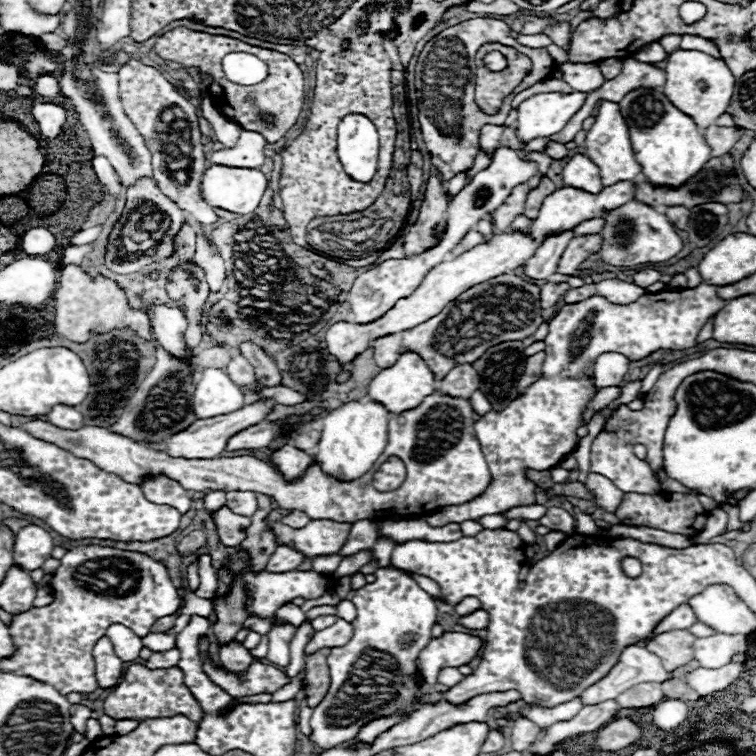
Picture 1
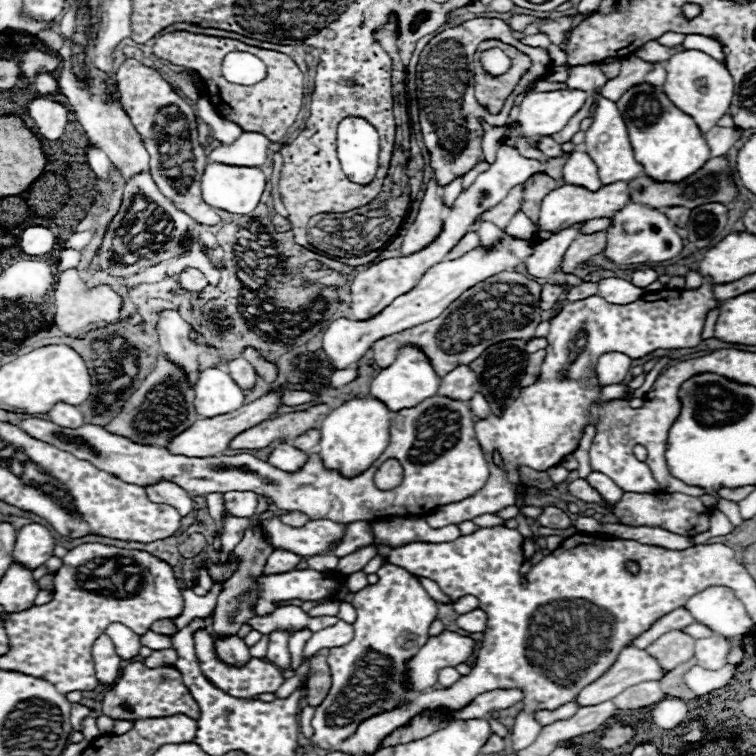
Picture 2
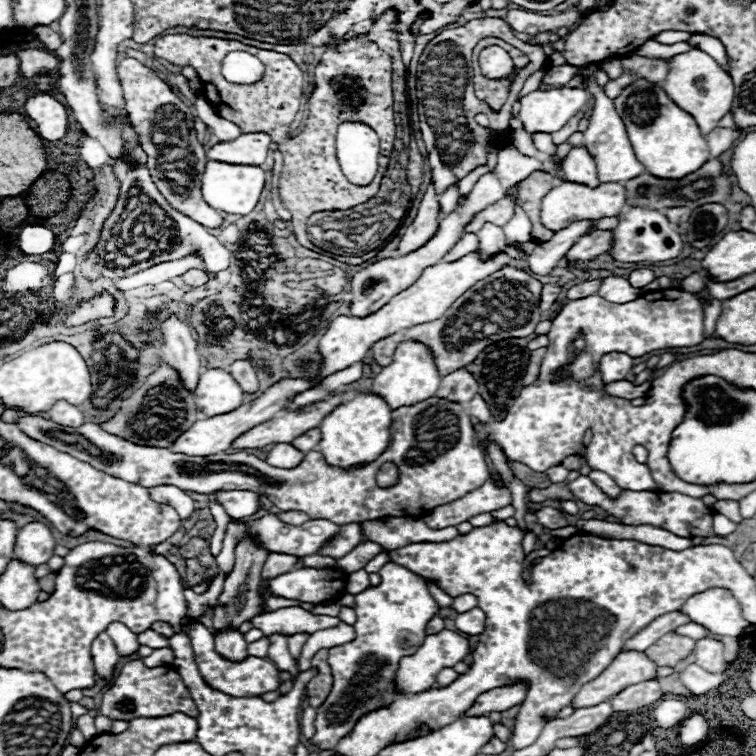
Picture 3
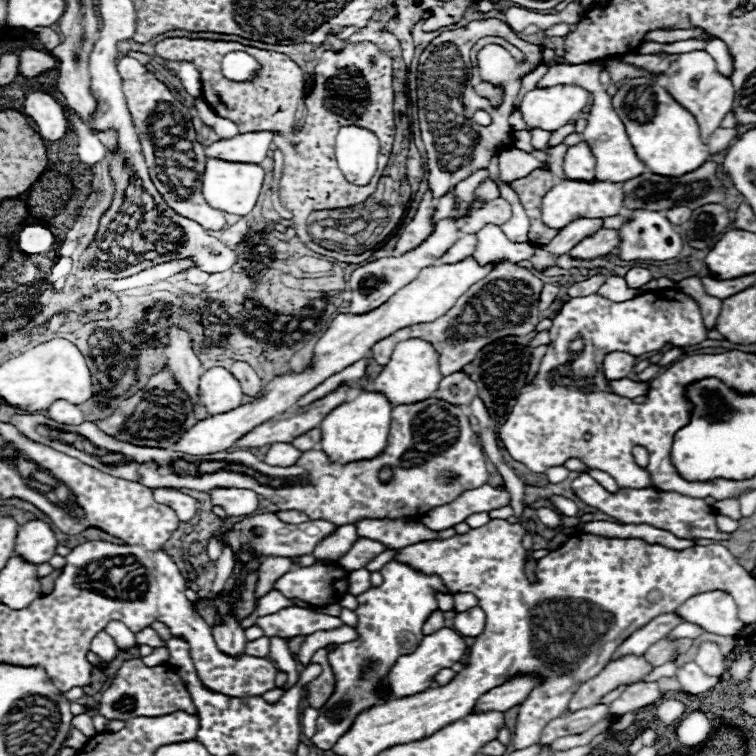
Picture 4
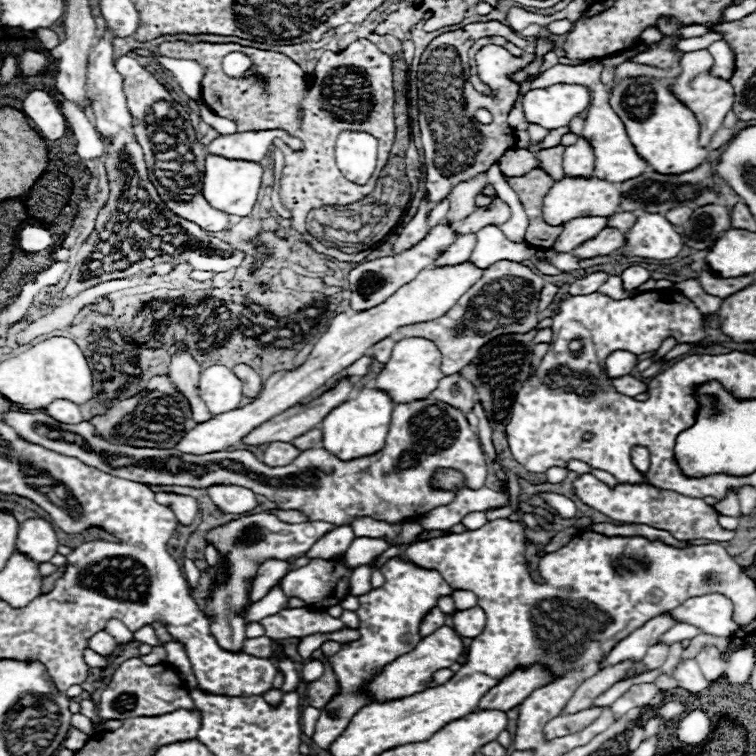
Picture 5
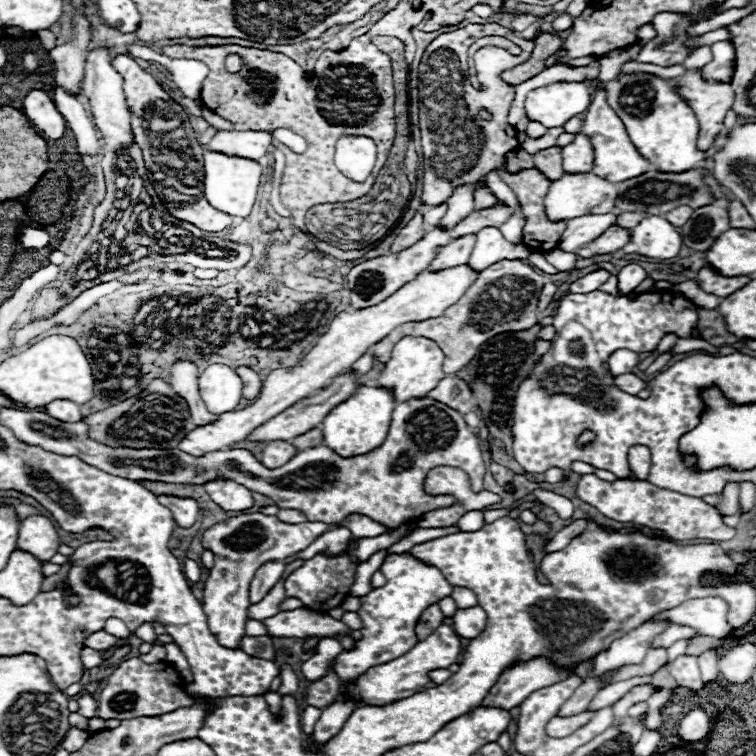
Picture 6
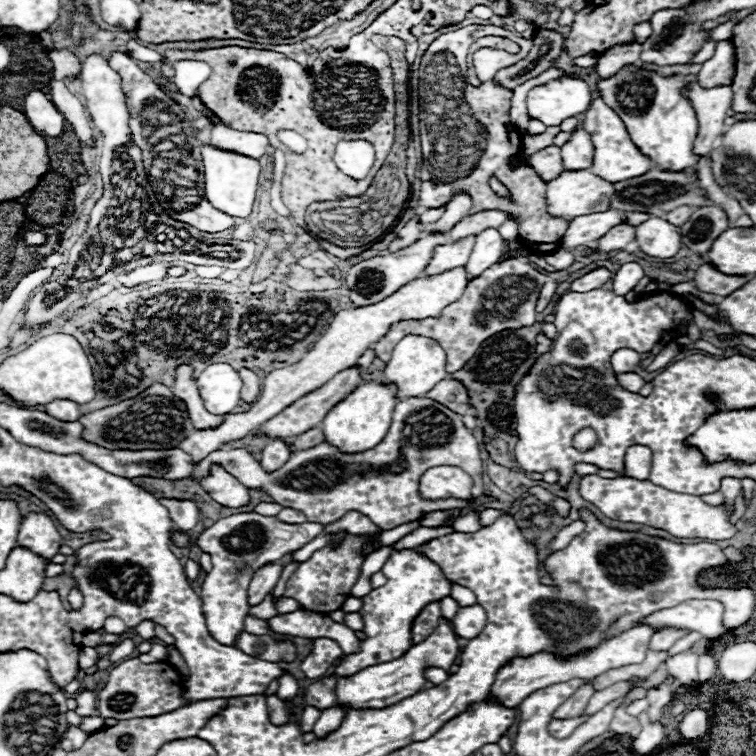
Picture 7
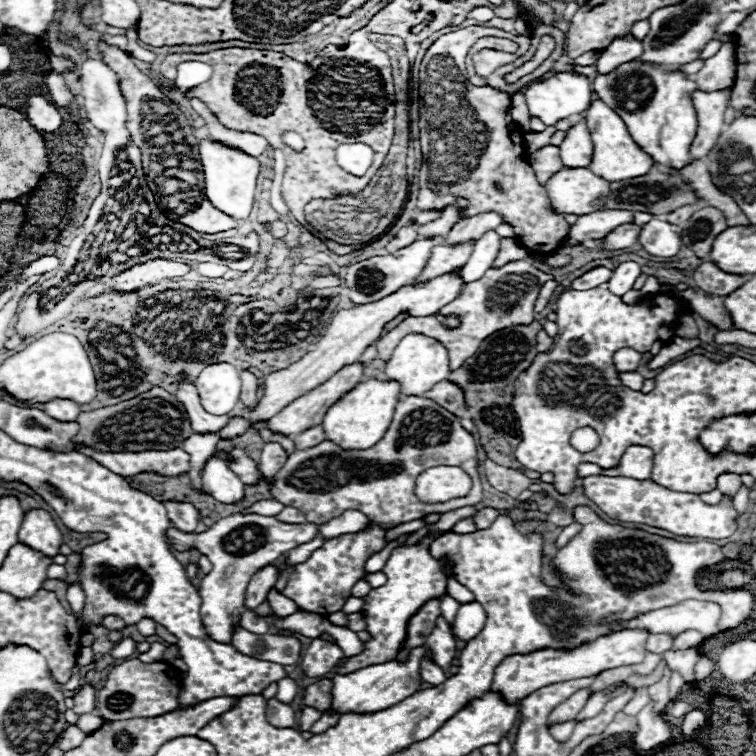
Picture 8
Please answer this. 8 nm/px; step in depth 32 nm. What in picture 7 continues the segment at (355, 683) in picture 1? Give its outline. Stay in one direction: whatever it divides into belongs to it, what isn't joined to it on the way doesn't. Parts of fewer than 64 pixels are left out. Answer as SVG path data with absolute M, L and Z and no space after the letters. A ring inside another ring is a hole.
M394 550L388 562L384 564L382 572L388 578L388 582L366 594L362 598L362 608L358 612L364 620L364 634L368 638L360 642L360 652L340 658L340 662L336 664L338 676L352 676L368 666L382 664L402 656L412 646L412 620L428 602L450 596L450 582L442 574L440 566L434 564L430 558L418 554L416 550ZM332 706L332 708L322 710L322 716L320 716L320 718L318 718L318 722L314 724L312 732L314 732L316 736L324 738L330 730L336 730L336 728L340 726L340 722L342 722L344 714L346 714L346 712L344 712L342 708L338 708L338 706Z

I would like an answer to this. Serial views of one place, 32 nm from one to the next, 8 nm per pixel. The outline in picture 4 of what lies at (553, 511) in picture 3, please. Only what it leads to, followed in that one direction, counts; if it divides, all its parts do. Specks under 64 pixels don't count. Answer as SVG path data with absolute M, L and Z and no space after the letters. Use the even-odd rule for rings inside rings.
M538 508L538 510L536 510L536 516L538 516L546 526L552 526L552 528L558 526L558 524L560 524L560 518L562 518L562 516L560 516L556 510L552 510L552 508Z

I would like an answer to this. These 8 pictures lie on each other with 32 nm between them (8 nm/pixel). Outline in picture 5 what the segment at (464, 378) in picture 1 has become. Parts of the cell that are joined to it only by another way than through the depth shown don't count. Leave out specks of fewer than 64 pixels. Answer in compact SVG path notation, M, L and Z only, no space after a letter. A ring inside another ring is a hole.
M452 374L452 376L444 376L438 384L438 388L430 396L438 398L440 402L446 402L462 412L470 412L474 406L476 392L468 380L464 380L458 374Z

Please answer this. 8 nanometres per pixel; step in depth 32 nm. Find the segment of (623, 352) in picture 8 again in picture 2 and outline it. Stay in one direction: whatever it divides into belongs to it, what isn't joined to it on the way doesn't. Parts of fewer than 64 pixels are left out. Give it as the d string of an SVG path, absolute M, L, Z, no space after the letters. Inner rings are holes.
M620 352L602 354L596 362L596 374L598 374L600 386L624 382L630 372L630 366L632 366L632 358L626 354L620 354Z

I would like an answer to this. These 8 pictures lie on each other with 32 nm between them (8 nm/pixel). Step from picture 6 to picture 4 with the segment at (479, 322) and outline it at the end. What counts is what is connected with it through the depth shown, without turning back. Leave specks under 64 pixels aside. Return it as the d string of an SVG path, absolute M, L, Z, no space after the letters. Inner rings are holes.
M500 262L486 278L482 278L466 294L462 294L462 298L458 298L458 302L442 318L434 322L414 324L390 334L390 338L384 338L382 342L376 342L372 346L372 356L378 364L386 366L390 362L394 346L400 340L422 338L436 346L436 352L440 354L440 372L444 376L458 372L476 358L482 346L490 344L492 340L502 336L526 336L536 328L536 324L540 322L538 300L542 286L544 282L534 276L532 270L512 262Z

